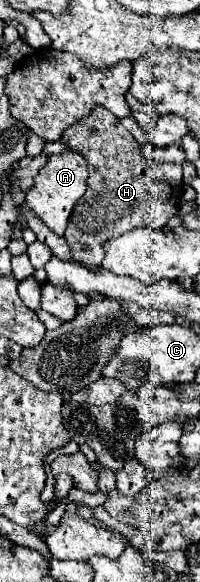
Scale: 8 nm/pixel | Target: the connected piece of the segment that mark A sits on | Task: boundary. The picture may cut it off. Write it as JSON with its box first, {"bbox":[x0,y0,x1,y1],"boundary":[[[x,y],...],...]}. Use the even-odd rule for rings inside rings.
{"bbox":[26,151,86,237],"boundary":[[[66,151],[62,155],[52,155],[48,163],[36,173],[34,185],[26,193],[26,207],[58,237],[64,237],[68,217],[76,205],[76,201],[86,191],[86,159],[74,151]]]}

